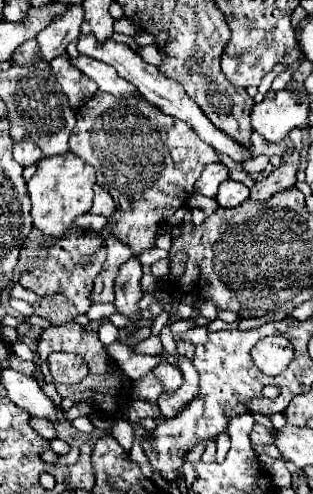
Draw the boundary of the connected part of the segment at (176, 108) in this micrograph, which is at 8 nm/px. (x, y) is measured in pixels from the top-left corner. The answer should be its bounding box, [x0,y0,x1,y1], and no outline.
[78,35,292,163]

